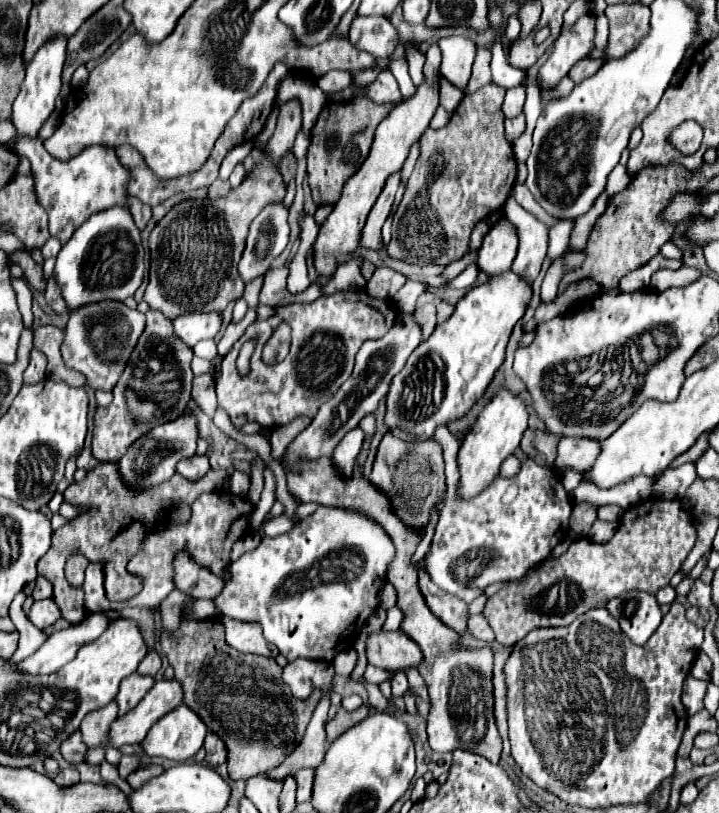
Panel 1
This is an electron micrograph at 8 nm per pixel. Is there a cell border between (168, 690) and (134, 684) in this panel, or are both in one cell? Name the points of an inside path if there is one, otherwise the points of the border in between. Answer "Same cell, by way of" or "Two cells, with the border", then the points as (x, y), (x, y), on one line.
Two cells, with the border (118, 716), (124, 715), (135, 707), (156, 682)

